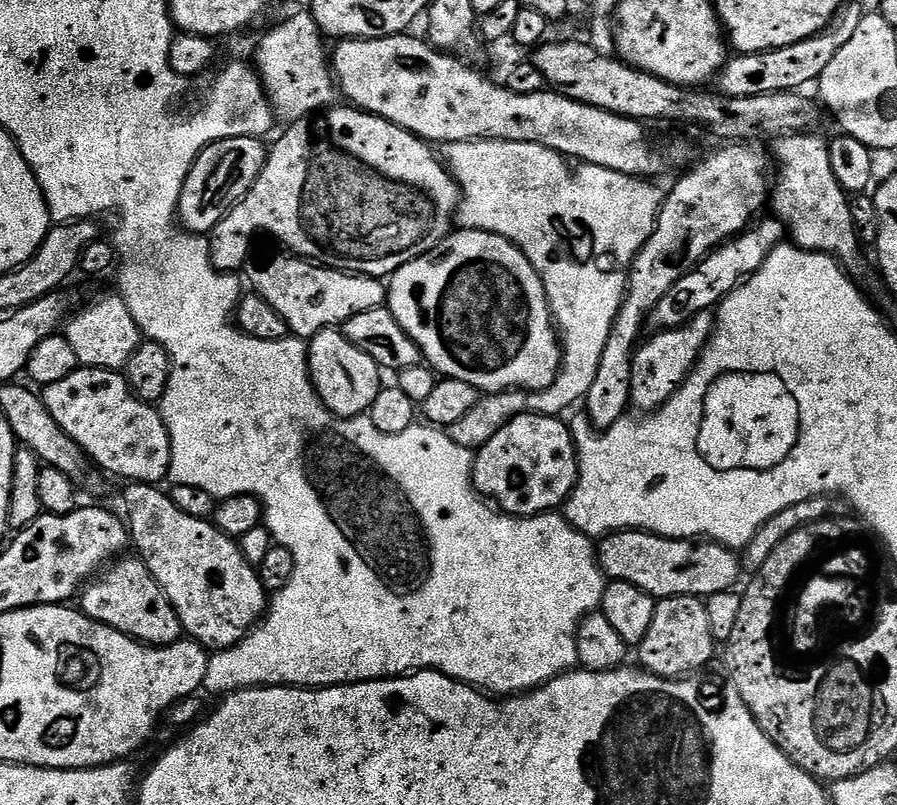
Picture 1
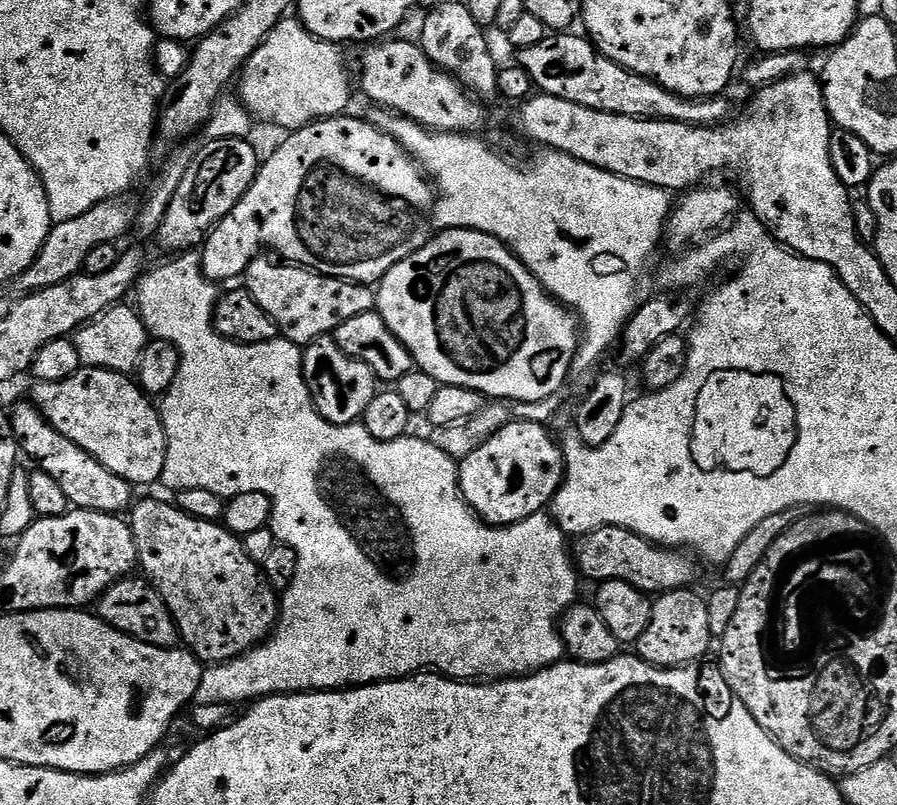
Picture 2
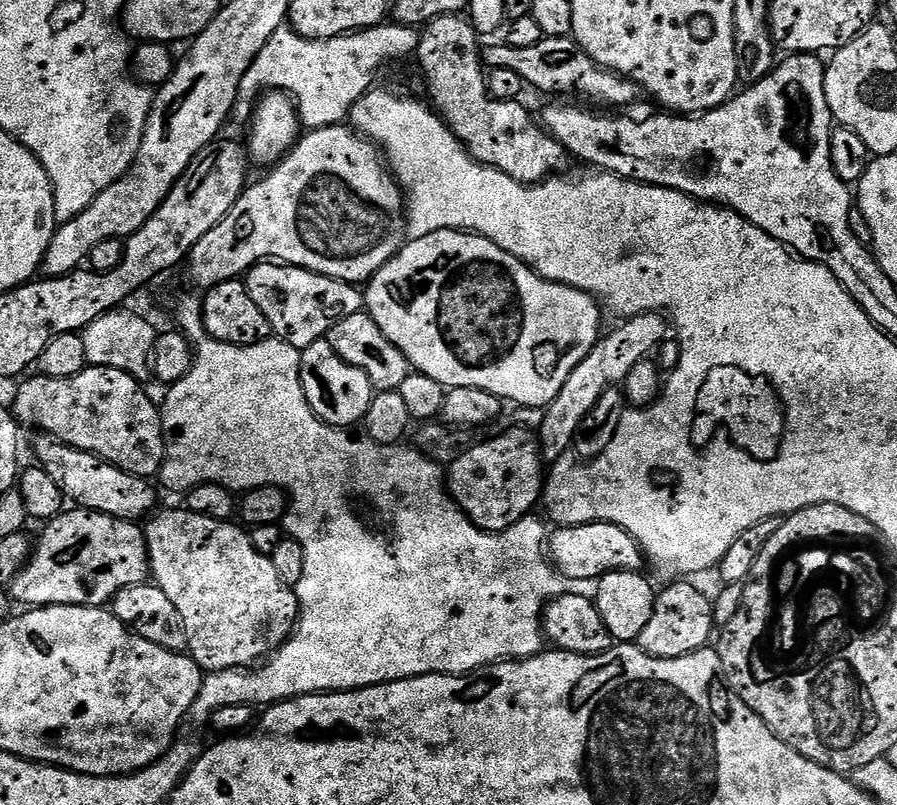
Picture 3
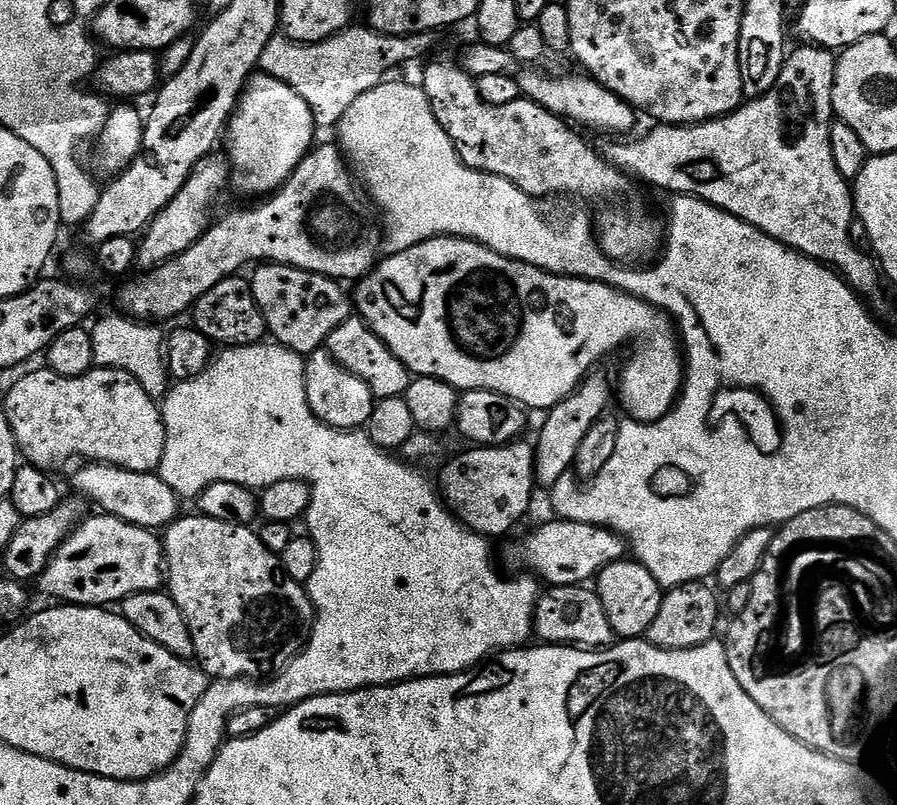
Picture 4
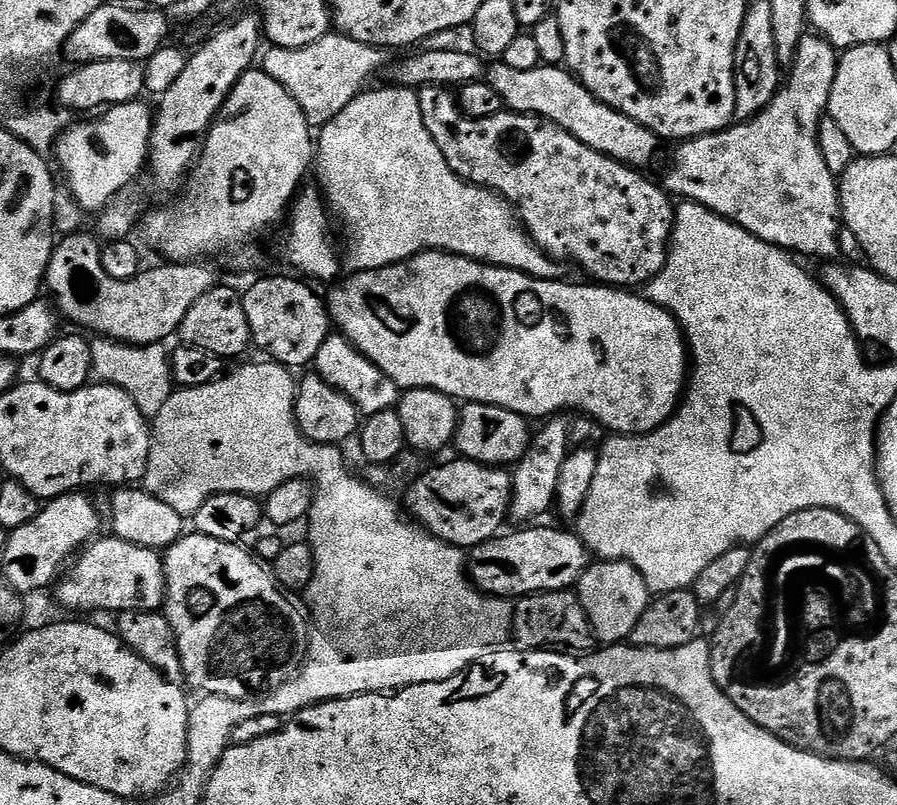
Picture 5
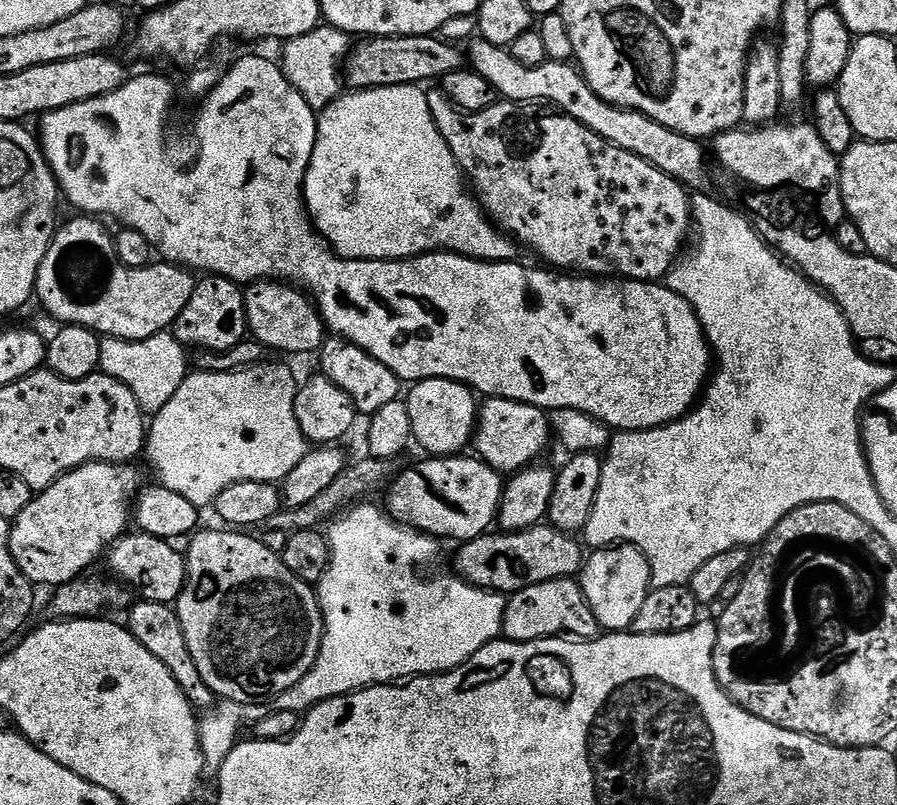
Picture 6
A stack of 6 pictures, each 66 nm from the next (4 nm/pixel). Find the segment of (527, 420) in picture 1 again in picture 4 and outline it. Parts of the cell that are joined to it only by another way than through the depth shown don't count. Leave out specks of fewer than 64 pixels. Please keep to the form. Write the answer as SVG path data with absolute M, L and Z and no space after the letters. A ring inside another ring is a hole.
M497 444L495 446L472 446L461 456L453 455L439 473L438 492L449 512L464 525L465 528L480 533L485 538L504 536L524 515L532 504L532 488L537 487L536 482L536 453L533 445Z

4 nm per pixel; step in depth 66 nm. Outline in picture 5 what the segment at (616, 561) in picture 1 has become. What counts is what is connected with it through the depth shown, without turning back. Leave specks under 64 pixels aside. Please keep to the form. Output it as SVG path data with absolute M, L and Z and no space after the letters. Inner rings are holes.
M520 526L517 532L505 531L471 549L470 572L477 585L493 584L496 590L513 588L517 597L523 598L533 592L568 590L581 583L590 567L590 548L584 536L568 528L532 527L536 526Z

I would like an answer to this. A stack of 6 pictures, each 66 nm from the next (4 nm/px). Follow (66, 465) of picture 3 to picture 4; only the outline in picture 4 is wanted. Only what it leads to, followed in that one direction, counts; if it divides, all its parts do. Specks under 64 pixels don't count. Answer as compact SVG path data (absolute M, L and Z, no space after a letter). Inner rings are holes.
M84 462L79 466L81 468L72 476L72 488L90 503L97 504L104 516L117 516L133 528L160 530L181 515L181 501L176 492L170 490L170 486L166 486L156 472L135 472L113 464L95 462Z

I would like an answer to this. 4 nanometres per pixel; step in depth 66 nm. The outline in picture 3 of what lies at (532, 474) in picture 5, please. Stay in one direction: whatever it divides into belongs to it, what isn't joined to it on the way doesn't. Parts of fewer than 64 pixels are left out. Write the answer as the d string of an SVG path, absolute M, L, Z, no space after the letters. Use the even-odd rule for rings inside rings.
M641 312L625 319L621 324L624 325L614 329L609 336L607 333L590 350L590 354L586 354L586 358L582 358L582 362L574 366L570 378L566 378L566 386L558 390L558 398L554 398L554 402L543 409L538 444L545 461L554 462L569 451L581 430L582 418L586 418L586 414L594 410L594 402L598 402L598 398L602 398L602 394L606 394L609 388L627 381L634 366L645 363L651 357L648 355L651 352L653 355L669 339L669 321L659 312Z

